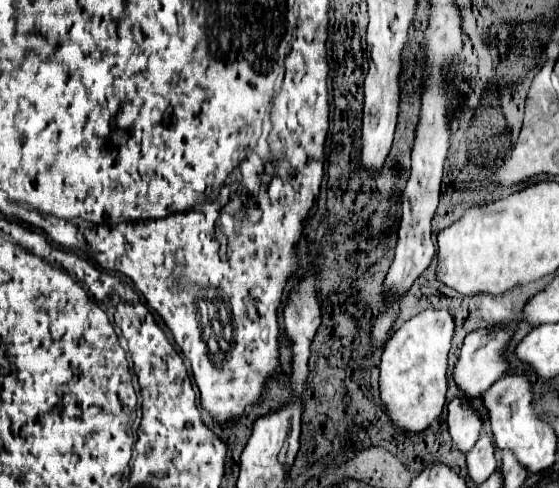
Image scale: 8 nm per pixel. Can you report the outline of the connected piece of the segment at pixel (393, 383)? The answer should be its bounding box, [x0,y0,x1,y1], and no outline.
[381,309,455,433]

